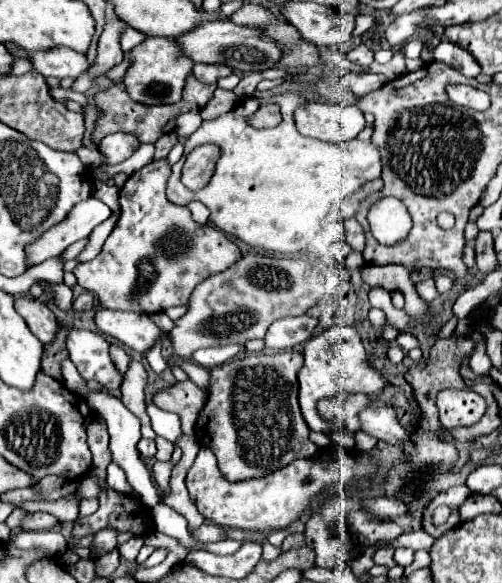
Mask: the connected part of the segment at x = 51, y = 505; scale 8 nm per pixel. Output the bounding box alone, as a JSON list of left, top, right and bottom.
[21,493,81,522]

